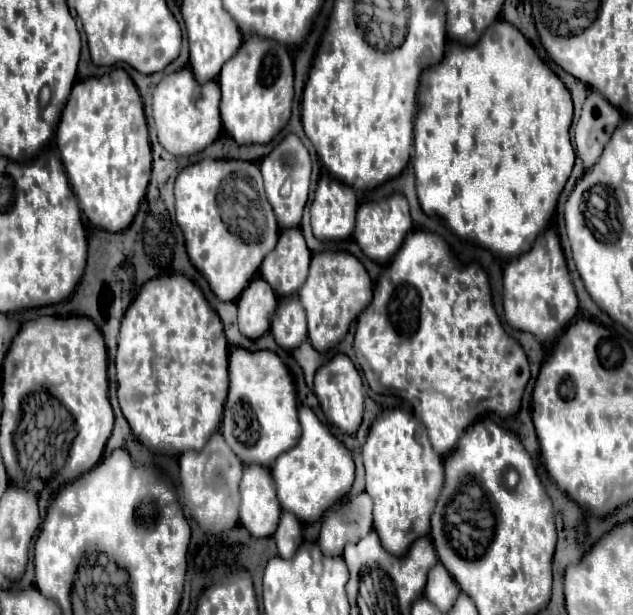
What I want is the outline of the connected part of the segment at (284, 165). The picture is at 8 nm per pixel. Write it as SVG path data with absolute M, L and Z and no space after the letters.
M288 134L262 162L260 162L260 170L264 176L264 190L266 190L266 198L276 214L278 226L284 228L292 228L292 226L300 226L302 222L302 214L304 214L304 206L308 202L308 188L310 188L310 154L306 150L306 146L300 142L300 138L296 134Z

